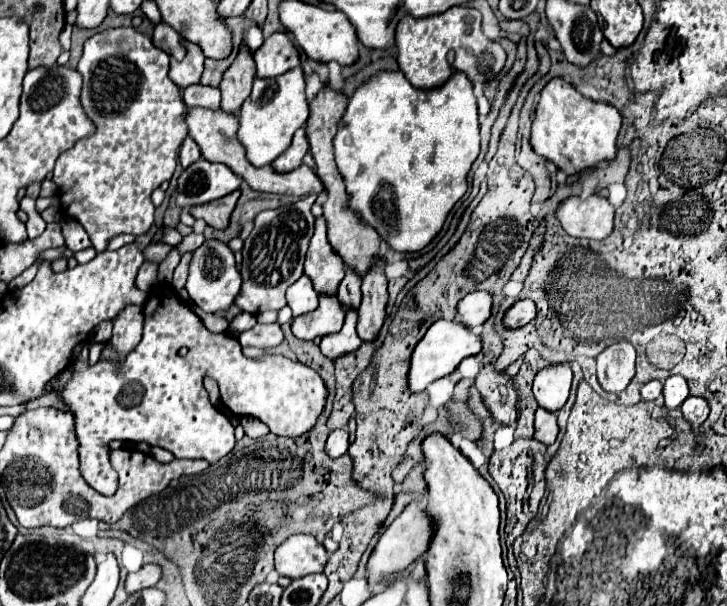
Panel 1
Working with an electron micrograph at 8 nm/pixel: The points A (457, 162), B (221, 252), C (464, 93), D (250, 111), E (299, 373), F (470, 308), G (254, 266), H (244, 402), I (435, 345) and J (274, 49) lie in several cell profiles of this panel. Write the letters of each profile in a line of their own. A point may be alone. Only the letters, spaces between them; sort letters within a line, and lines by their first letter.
A C
B
D
E H
F
G
I
J

